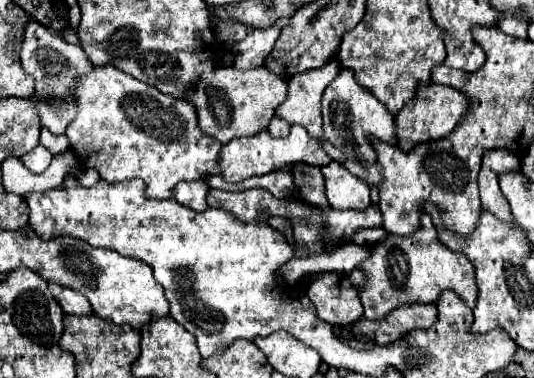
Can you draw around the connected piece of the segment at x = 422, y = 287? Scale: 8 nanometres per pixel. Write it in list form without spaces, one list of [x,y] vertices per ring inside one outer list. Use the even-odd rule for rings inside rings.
[[[428,213],[422,215],[422,227],[416,233],[408,237],[388,235],[386,241],[372,245],[372,257],[360,263],[360,267],[368,275],[368,287],[360,291],[360,301],[364,305],[364,317],[370,321],[384,319],[400,305],[436,303],[440,293],[446,289],[458,293],[470,309],[476,307],[478,287],[472,263],[468,263],[464,255],[450,251],[438,239],[438,231]]]

